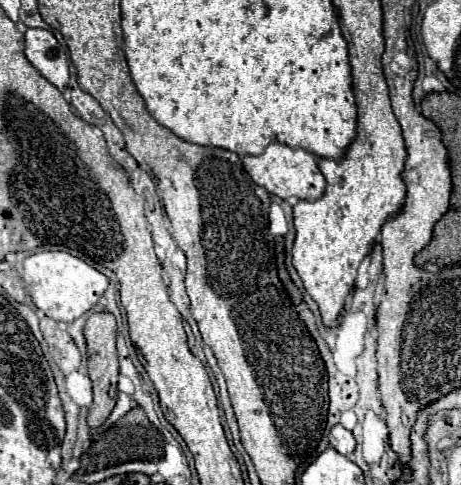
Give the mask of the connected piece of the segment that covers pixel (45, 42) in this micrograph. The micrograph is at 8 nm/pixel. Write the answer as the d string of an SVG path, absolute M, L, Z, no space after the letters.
M48 29L26 31L26 59L48 79L56 89L64 91L68 85L68 57L66 49L56 41Z

